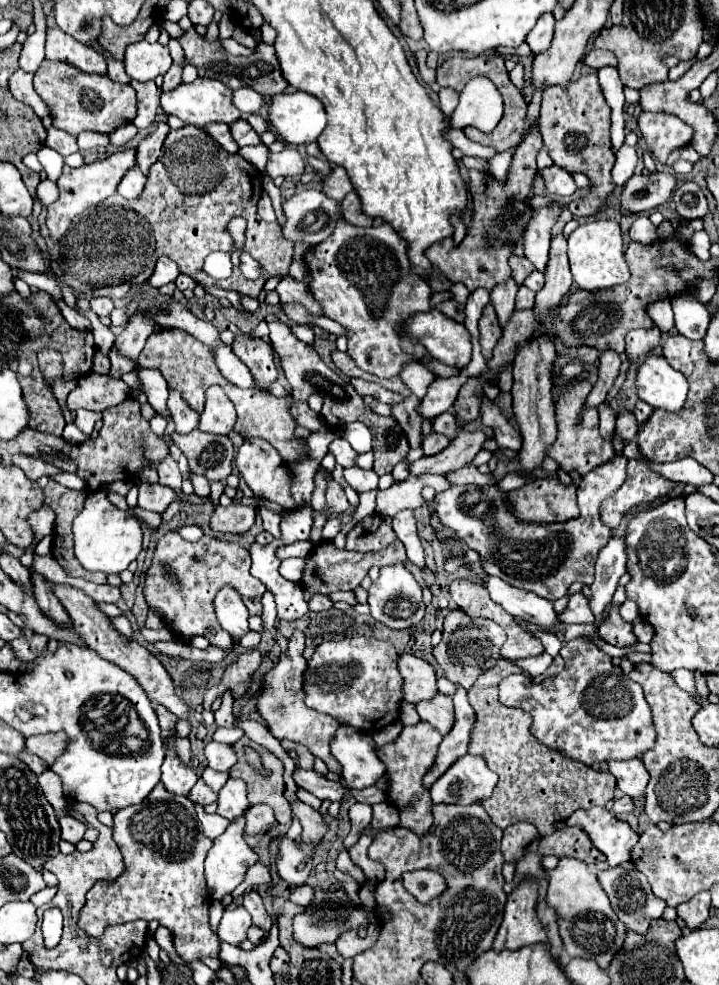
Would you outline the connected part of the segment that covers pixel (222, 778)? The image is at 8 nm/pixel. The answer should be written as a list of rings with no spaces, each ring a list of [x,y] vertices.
[[[204,768],[204,770],[202,770],[202,780],[204,780],[214,792],[218,792],[222,784],[226,784],[226,778],[228,778],[226,772],[216,772],[216,770],[210,770],[210,768]]]

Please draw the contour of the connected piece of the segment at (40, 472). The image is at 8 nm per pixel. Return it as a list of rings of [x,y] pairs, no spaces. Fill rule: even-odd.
[[[24,454],[12,456],[10,462],[12,462],[14,466],[18,466],[18,468],[26,474],[26,478],[32,478],[32,480],[38,480],[38,478],[42,478],[42,476],[50,476],[50,474],[60,472],[56,466],[52,466],[52,464],[48,464],[48,462],[40,460],[40,458],[24,456]]]

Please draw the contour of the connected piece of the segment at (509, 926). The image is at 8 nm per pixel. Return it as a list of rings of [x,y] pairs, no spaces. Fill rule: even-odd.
[[[524,882],[508,896],[502,926],[494,938],[494,950],[518,950],[522,946],[544,942],[548,944],[546,932],[536,916],[536,896],[538,886]]]

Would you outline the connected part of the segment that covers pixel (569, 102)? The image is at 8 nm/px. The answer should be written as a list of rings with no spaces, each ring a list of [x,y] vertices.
[[[596,74],[580,76],[566,88],[548,86],[542,96],[542,114],[538,128],[554,164],[566,168],[568,172],[582,172],[592,182],[590,192],[584,198],[578,198],[568,204],[572,214],[578,218],[598,214],[600,208],[610,202],[616,186],[610,174],[614,166],[610,144],[610,106],[604,100]]]

